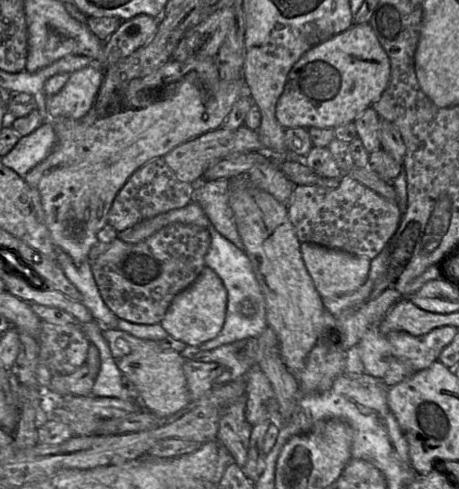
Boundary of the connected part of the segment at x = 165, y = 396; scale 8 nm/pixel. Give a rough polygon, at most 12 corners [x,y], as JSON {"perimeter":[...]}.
{"perimeter":[[104,328],[142,409],[170,418],[192,403],[179,352]]}

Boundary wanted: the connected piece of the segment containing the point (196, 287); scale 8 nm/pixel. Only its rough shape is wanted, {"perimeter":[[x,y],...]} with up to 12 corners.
{"perimeter":[[205,267],[160,324],[200,347],[219,335],[227,290]]}

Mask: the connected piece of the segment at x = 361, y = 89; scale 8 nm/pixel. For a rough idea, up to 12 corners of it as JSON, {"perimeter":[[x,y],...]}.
{"perimeter":[[369,23],[308,50],[276,105],[284,128],[354,123],[386,89]]}

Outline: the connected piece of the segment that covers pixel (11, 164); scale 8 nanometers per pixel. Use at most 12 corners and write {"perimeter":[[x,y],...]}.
{"perimeter":[[54,126],[21,137],[1,161],[24,178],[49,156]]}

